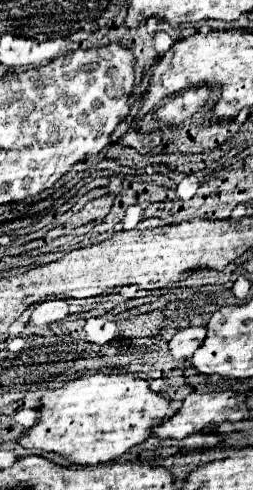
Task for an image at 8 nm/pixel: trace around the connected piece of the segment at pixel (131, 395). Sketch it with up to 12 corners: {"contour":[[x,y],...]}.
{"contour":[[128,374],[46,390],[18,442],[118,460],[174,414]]}

